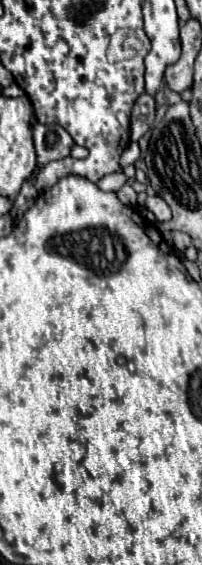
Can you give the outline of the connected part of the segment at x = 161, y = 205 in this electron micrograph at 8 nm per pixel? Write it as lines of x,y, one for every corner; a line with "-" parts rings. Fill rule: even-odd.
148,195
146,197
146,207
156,215
156,221
168,221
172,217
168,203
158,195

